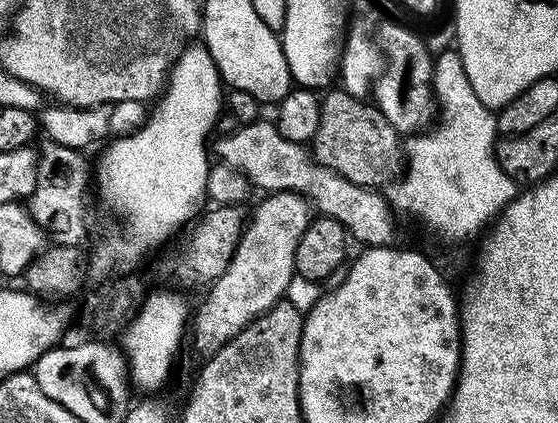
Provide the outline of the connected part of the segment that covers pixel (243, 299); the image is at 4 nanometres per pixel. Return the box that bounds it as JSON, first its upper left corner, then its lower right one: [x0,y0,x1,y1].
[191,191,315,353]

